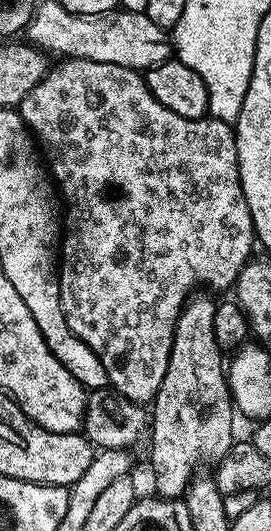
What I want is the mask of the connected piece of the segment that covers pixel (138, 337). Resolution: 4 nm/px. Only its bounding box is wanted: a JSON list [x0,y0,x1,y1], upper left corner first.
[18,57,254,404]

